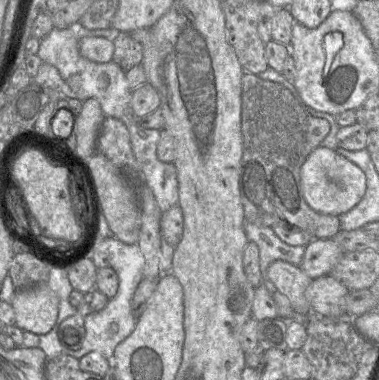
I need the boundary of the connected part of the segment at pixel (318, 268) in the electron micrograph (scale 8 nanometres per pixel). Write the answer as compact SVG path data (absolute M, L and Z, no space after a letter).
M313 239L299 267L312 280L329 275L344 252L334 239Z

